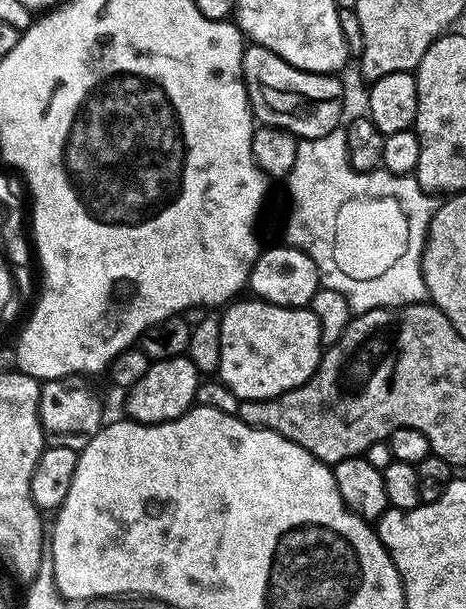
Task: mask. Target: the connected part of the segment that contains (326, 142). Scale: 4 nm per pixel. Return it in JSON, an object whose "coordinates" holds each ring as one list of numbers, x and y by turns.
{"coordinates":[[341,127,330,131,330,135,306,137,300,141,298,156,294,159,294,167,288,172,286,184,288,184,288,197,292,200,292,210,289,211,288,222,284,225,283,240,293,249,302,251,306,255,310,255,310,259,314,259,314,263,320,272,321,286,325,289,338,291,338,295,342,295,346,299,346,303,352,308,353,314,359,315,371,309,399,309,402,305,415,305,429,300,424,276,420,270,420,256,424,250,424,239,428,235,428,225,436,213,438,201,435,196,427,193,417,183,415,176,397,175,388,172,383,167,369,173,360,173,350,163,348,158,348,131,347,128]]}

